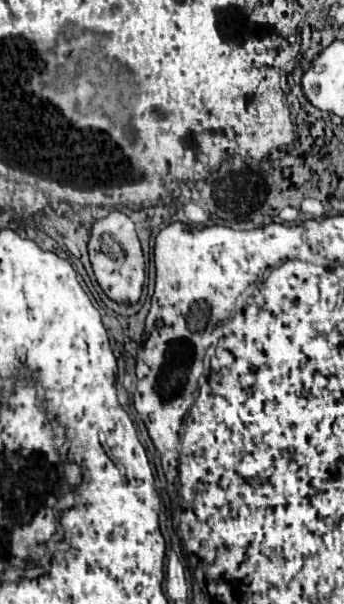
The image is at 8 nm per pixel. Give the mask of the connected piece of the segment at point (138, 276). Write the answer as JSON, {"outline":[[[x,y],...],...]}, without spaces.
{"outline":[[[111,211],[105,219],[99,219],[93,225],[91,241],[89,241],[89,257],[93,263],[97,283],[101,285],[101,289],[109,299],[117,303],[139,301],[145,283],[145,257],[135,233],[135,225],[125,213]]]}

